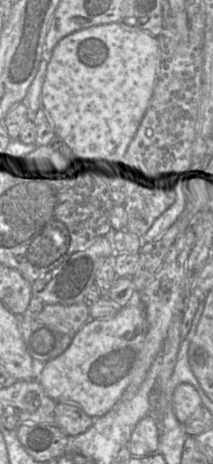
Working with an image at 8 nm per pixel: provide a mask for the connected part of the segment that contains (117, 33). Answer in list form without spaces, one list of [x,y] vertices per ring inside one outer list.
[[[115,22],[96,25],[81,29],[61,39],[53,50],[52,58],[48,64],[45,82],[42,88],[42,105],[47,113],[56,134],[72,147],[83,159],[103,174],[106,179],[117,179],[122,167],[133,147],[134,139],[140,127],[142,119],[151,102],[157,72],[159,69],[159,40],[149,32],[138,27],[127,25],[123,22]]]

